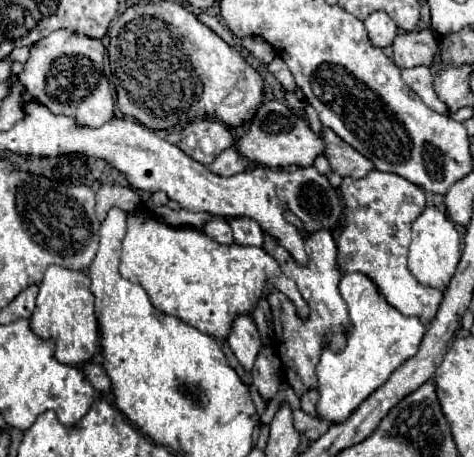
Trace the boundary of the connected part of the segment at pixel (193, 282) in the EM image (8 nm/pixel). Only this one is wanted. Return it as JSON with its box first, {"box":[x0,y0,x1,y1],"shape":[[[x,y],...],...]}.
{"box":[121,212,309,340],"shape":[[[131,212],[121,262],[123,278],[143,286],[159,312],[175,316],[217,340],[229,334],[231,320],[237,314],[251,312],[257,298],[275,288],[293,300],[299,316],[309,314],[295,282],[281,272],[279,264],[263,248],[223,246],[195,228],[171,228],[157,218]]]}

